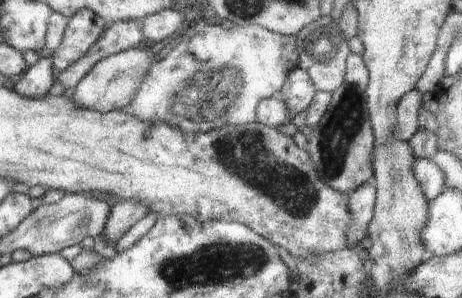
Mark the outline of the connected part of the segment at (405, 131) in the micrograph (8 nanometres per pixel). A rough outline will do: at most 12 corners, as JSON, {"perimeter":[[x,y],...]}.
{"perimeter":[[414,88],[397,103],[395,136],[409,140],[427,96]]}

